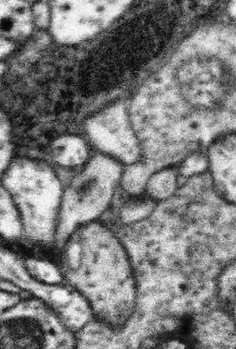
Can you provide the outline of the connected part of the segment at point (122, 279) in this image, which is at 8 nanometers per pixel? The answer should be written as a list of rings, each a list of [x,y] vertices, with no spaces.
[[[93,221],[79,226],[73,232],[73,238],[66,242],[59,266],[66,284],[83,293],[98,320],[112,324],[112,328],[123,328],[123,322],[127,322],[135,308],[136,280],[121,241],[111,229],[101,222]]]

